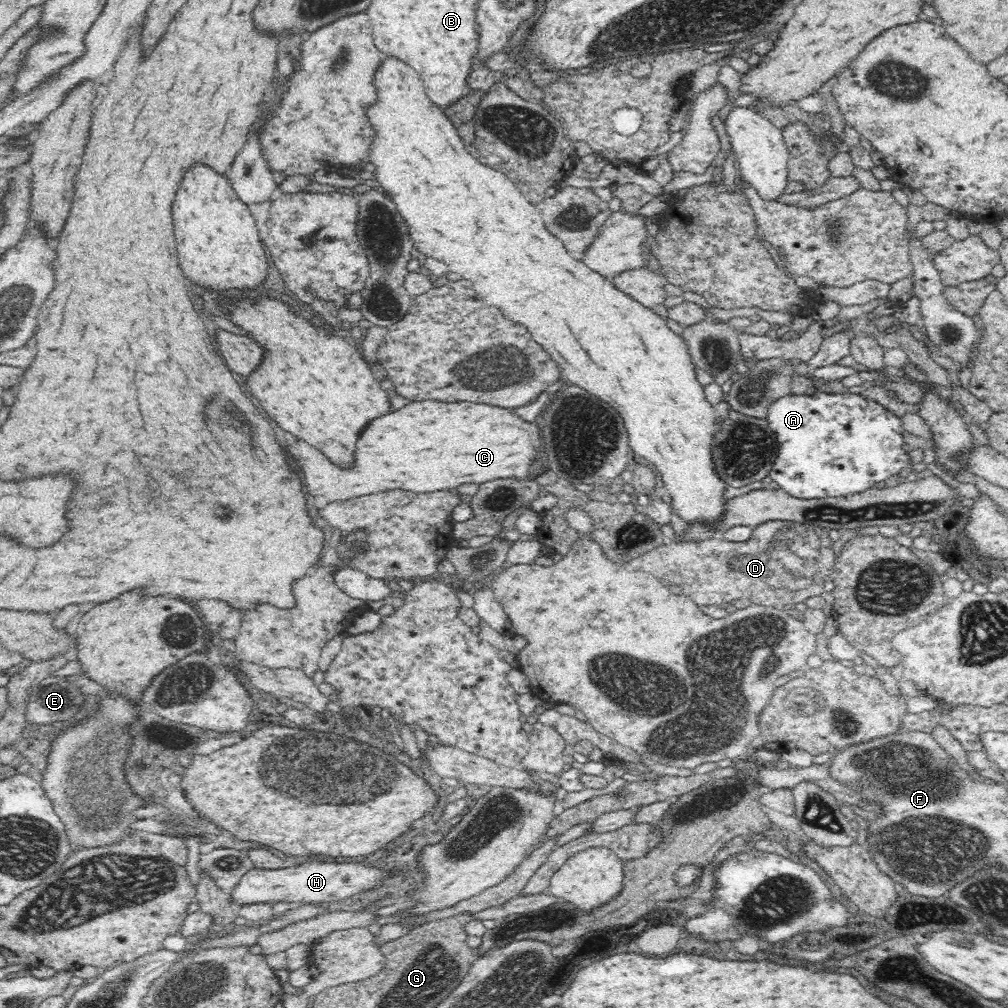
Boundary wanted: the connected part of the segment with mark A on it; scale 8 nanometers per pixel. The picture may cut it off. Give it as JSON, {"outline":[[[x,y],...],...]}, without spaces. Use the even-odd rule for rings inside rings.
{"outline":[[[792,393],[774,400],[768,407],[765,419],[779,444],[778,456],[775,456],[769,476],[792,497],[810,500],[857,495],[866,489],[883,485],[883,481],[890,476],[912,466],[910,456],[902,449],[902,433],[905,430],[901,417],[864,394]]]}

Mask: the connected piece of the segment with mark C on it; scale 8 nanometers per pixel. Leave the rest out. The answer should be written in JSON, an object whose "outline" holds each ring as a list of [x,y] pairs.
{"outline":[[[438,400],[410,402],[400,410],[378,416],[364,428],[356,444],[356,460],[350,470],[332,464],[322,452],[312,448],[302,440],[288,442],[284,450],[296,460],[302,470],[304,484],[312,496],[324,496],[330,502],[344,501],[366,494],[378,494],[392,488],[404,488],[412,492],[436,492],[456,488],[460,484],[482,484],[496,478],[524,479],[530,472],[534,458],[542,457],[542,438],[540,428],[532,422],[524,422],[509,408],[494,408],[484,403],[444,404]]]}

